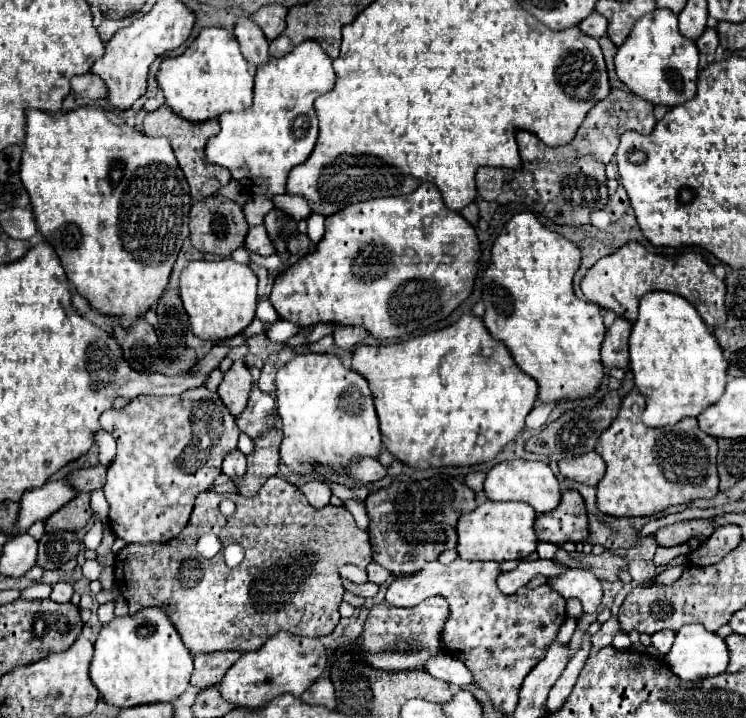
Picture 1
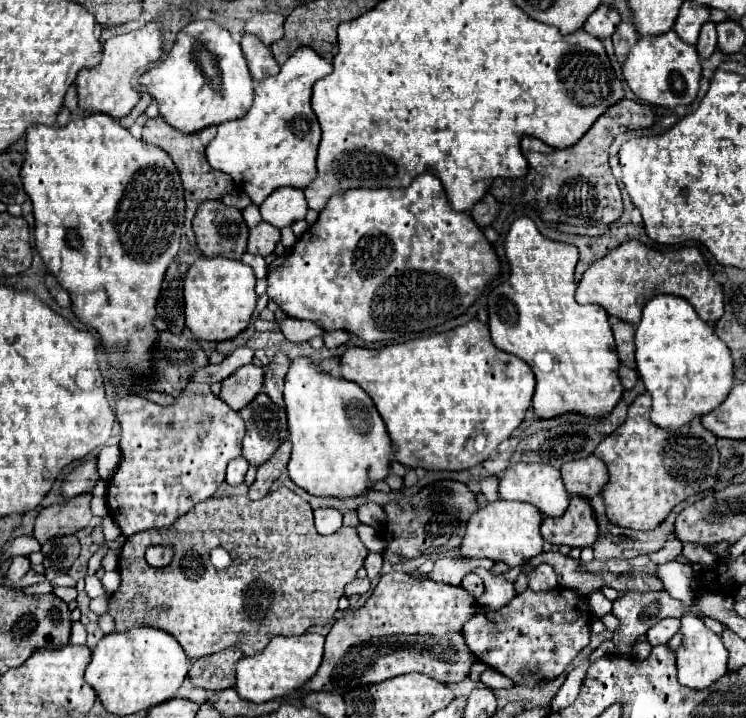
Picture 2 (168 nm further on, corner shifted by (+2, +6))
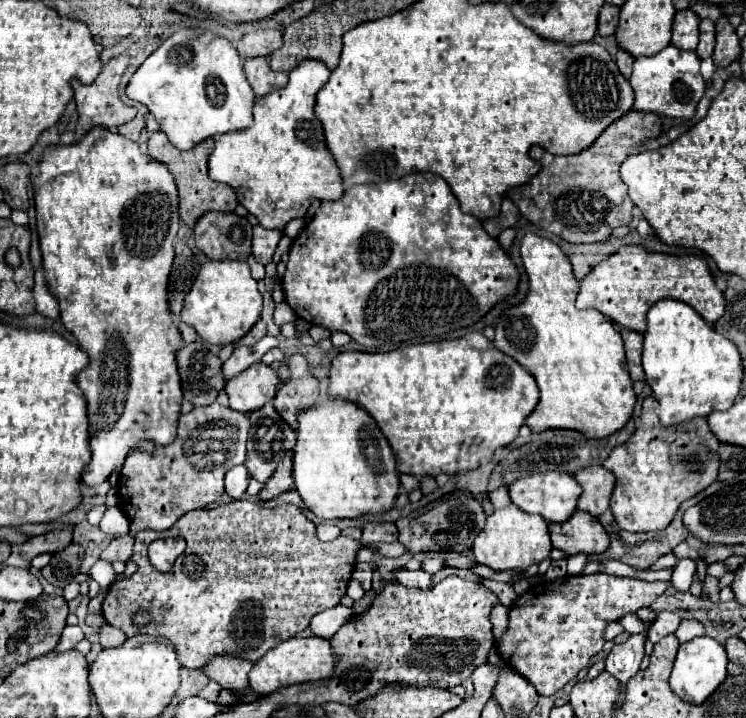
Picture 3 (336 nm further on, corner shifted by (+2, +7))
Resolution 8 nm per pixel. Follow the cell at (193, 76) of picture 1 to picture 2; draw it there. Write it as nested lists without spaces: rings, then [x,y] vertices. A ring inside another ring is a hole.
[[[196,20],[182,28],[168,58],[140,76],[158,102],[160,116],[174,128],[190,134],[212,124],[242,118],[254,100],[254,80],[240,44],[212,20]]]

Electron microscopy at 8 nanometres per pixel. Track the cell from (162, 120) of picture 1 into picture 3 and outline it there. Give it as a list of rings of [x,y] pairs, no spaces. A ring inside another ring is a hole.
[[[162,131],[152,133],[148,139],[148,155],[154,161],[166,165],[174,175],[174,181],[178,185],[178,199],[180,199],[178,213],[188,227],[194,227],[196,221],[208,211],[234,211],[238,205],[238,199],[232,187],[224,183],[216,183],[208,177],[208,157],[212,153],[212,145],[214,145],[214,139],[206,139],[190,151],[178,151]]]

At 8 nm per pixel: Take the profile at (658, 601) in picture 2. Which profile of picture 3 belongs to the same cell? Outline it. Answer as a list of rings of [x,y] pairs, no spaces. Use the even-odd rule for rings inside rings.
[[[632,635],[626,643],[614,645],[610,655],[606,657],[606,671],[618,677],[621,691],[626,686],[626,681],[638,673],[640,661],[644,657],[644,641],[642,635]]]

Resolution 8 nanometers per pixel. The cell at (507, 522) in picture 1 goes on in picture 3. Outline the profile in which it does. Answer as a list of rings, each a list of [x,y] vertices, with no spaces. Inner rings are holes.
[[[516,505],[496,509],[486,519],[486,527],[476,537],[472,551],[476,563],[488,565],[494,571],[526,571],[528,567],[542,563],[552,551],[548,521],[544,521],[540,515],[528,515]]]

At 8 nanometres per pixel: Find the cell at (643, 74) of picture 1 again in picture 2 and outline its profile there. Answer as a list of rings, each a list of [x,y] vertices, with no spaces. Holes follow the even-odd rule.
[[[674,30],[658,36],[640,36],[632,52],[628,52],[626,62],[622,64],[622,74],[630,90],[644,102],[674,108],[678,104],[690,106],[698,96],[698,80],[702,68],[698,64],[698,54],[694,44],[684,42]]]

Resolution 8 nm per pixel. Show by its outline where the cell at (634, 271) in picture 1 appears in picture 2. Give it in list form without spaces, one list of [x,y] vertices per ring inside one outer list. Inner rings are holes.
[[[626,240],[616,250],[610,250],[600,258],[600,262],[594,262],[578,284],[576,302],[600,304],[608,314],[618,316],[624,322],[638,324],[644,304],[658,294],[686,298],[704,322],[716,322],[724,314],[722,286],[714,280],[698,248],[684,246],[670,252],[658,252],[638,240]]]

